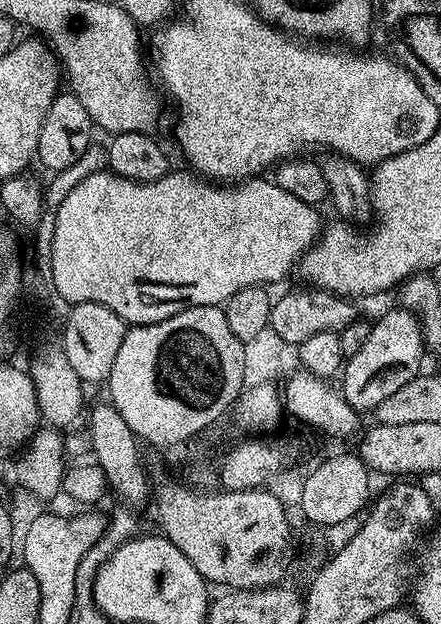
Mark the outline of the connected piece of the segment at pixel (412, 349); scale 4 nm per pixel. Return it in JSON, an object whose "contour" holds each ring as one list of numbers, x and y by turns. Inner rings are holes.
{"contour":[[403,308,390,310,377,323,370,327,368,340,360,344,360,352,349,355,345,359,344,369,340,375,340,389,346,398,346,403,359,412,372,412,392,392,404,388,414,378,419,377,422,366,422,339,421,324],[342,382,342,383,341,383]]}

